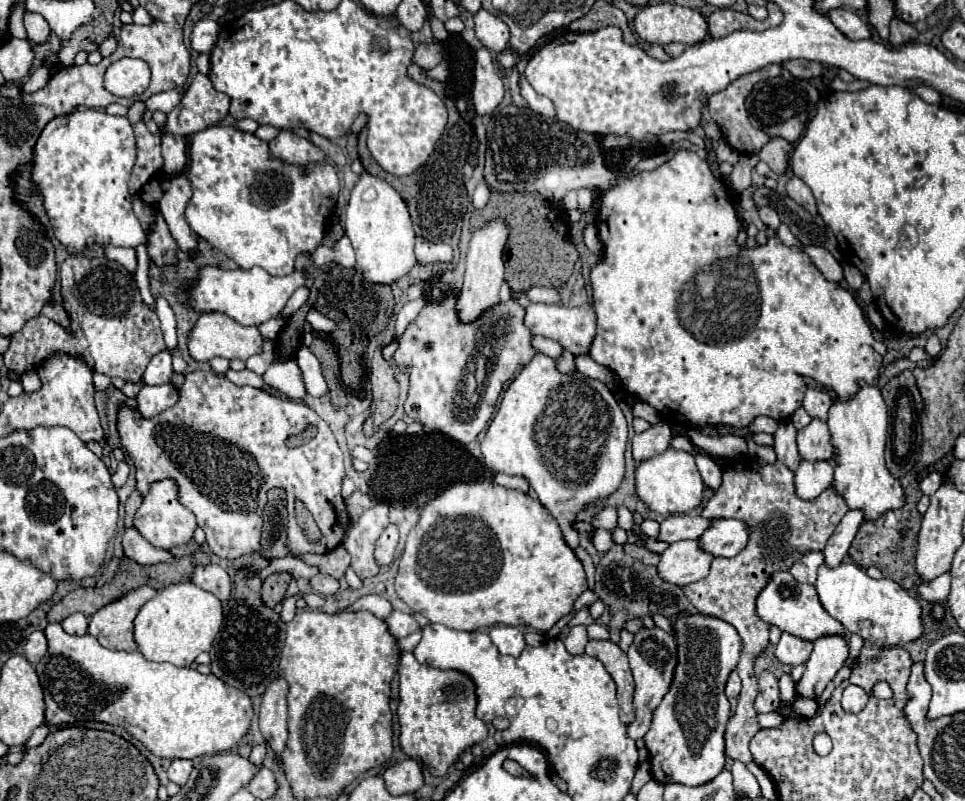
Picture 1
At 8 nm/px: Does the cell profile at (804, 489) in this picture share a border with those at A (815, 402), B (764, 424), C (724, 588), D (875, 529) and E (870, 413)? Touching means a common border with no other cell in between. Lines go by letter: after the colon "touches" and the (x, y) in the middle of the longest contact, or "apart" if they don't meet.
A: apart
B: apart
C: touches (801, 497)
D: apart
E: touches (832, 472)

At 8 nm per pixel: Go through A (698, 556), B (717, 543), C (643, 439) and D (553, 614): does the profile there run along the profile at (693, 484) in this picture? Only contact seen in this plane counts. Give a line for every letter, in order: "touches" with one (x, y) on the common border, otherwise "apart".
A: apart
B: apart
C: touches (653, 456)
D: apart

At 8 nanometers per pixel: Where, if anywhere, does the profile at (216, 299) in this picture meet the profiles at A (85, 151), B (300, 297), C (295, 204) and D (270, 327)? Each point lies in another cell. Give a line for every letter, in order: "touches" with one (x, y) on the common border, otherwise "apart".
A: apart
B: touches (289, 298)
C: touches (266, 271)
D: touches (267, 320)

